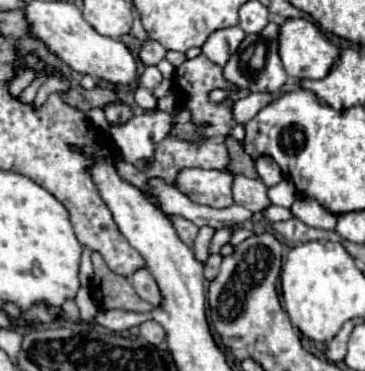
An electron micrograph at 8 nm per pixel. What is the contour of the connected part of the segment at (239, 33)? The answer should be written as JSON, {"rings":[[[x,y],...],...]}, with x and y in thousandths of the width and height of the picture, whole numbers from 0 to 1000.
{"rings":[[[647,67],[647,73],[625,73],[625,78],[603,78],[603,84],[586,84],[559,127],[553,127],[553,143],[597,170],[597,175],[619,175],[619,164],[647,143],[647,132],[658,127],[663,105],[674,100],[674,89]]]}

